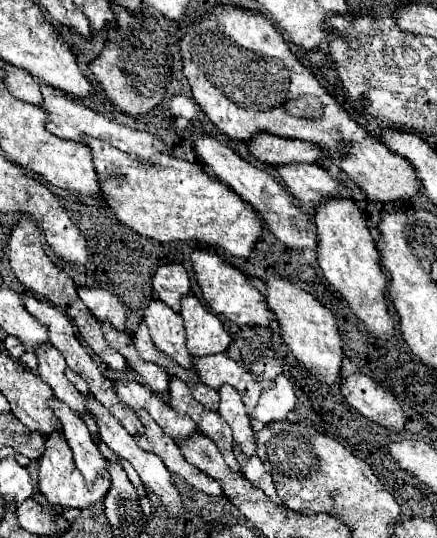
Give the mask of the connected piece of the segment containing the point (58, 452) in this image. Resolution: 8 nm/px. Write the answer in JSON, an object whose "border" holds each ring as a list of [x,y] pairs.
{"border":[[[54,431],[46,437],[46,451],[38,461],[38,489],[48,499],[50,505],[60,505],[64,509],[68,509],[68,507],[84,509],[84,507],[90,507],[90,505],[102,501],[104,493],[110,489],[110,477],[98,475],[94,483],[86,483],[82,473],[74,465],[72,449],[68,447],[64,435],[60,431]]]}

